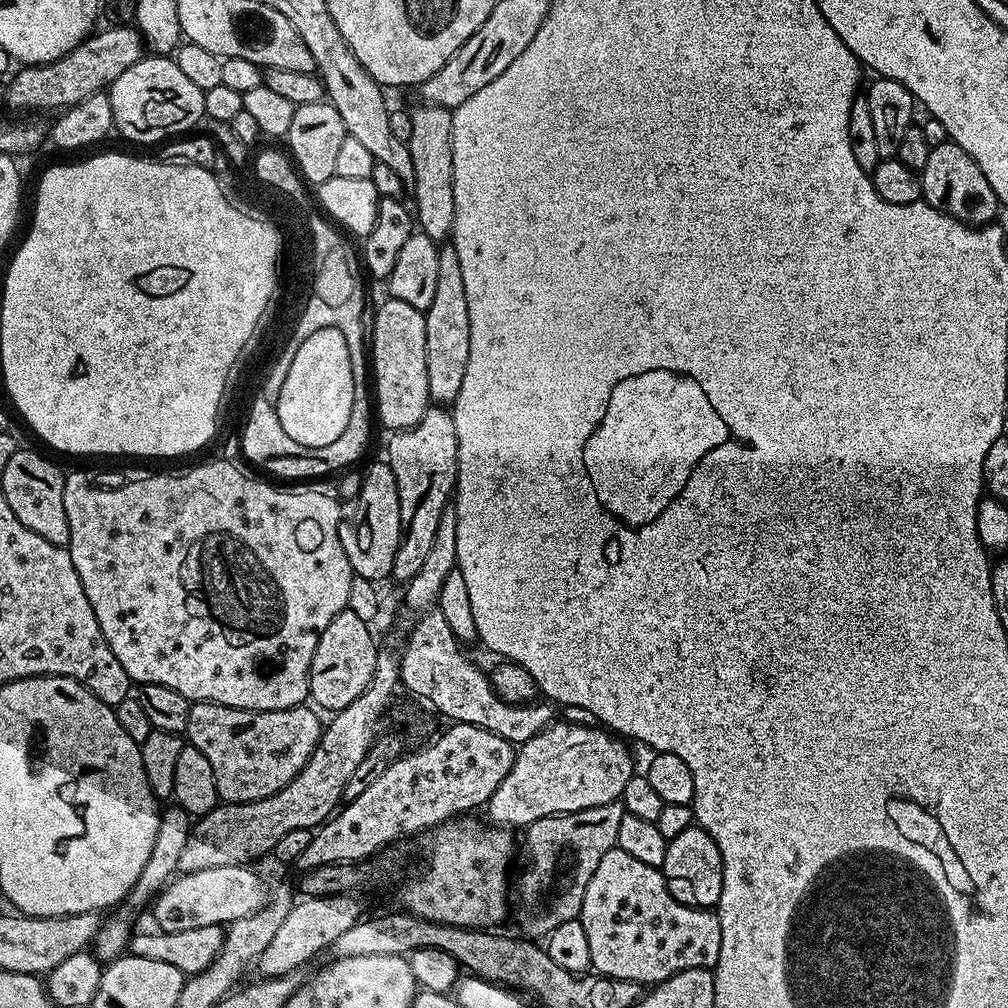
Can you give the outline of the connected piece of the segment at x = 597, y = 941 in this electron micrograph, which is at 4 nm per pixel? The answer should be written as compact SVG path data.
M617 847L611 848L602 862L598 862L598 870L594 870L590 886L586 886L586 898L582 898L578 919L582 930L586 930L592 968L599 975L622 978L641 986L658 985L691 968L715 969L722 950L722 926L715 911L691 908L678 902L670 894L661 869L646 866L646 862L630 858L626 850Z

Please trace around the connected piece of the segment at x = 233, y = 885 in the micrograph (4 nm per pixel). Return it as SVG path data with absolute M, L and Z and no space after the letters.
M248 864L214 866L214 870L183 872L169 880L168 885L156 897L150 911L156 919L155 927L161 932L195 930L201 926L219 924L227 926L238 918L250 918L268 903L270 888Z

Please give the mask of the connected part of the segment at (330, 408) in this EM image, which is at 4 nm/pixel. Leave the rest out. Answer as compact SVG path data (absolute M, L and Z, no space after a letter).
M316 332L316 336L300 348L300 356L296 356L292 372L288 372L288 384L284 384L277 415L282 430L297 444L310 447L327 446L337 439L338 434L346 430L346 422L350 422L348 408L354 408L353 374L348 372L348 352L344 352L340 332Z

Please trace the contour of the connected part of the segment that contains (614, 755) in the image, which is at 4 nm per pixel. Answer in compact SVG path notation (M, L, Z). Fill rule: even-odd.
M565 722L549 724L541 732L534 734L534 738L516 748L514 766L510 766L510 774L502 778L502 786L494 790L487 802L486 811L492 819L491 823L520 830L538 822L538 818L557 816L563 812L577 812L590 806L602 806L620 800L622 790L626 790L626 782L630 782L634 775L632 756L628 753L627 746L629 747L623 739L617 738L611 731L600 726L587 728L584 725Z

